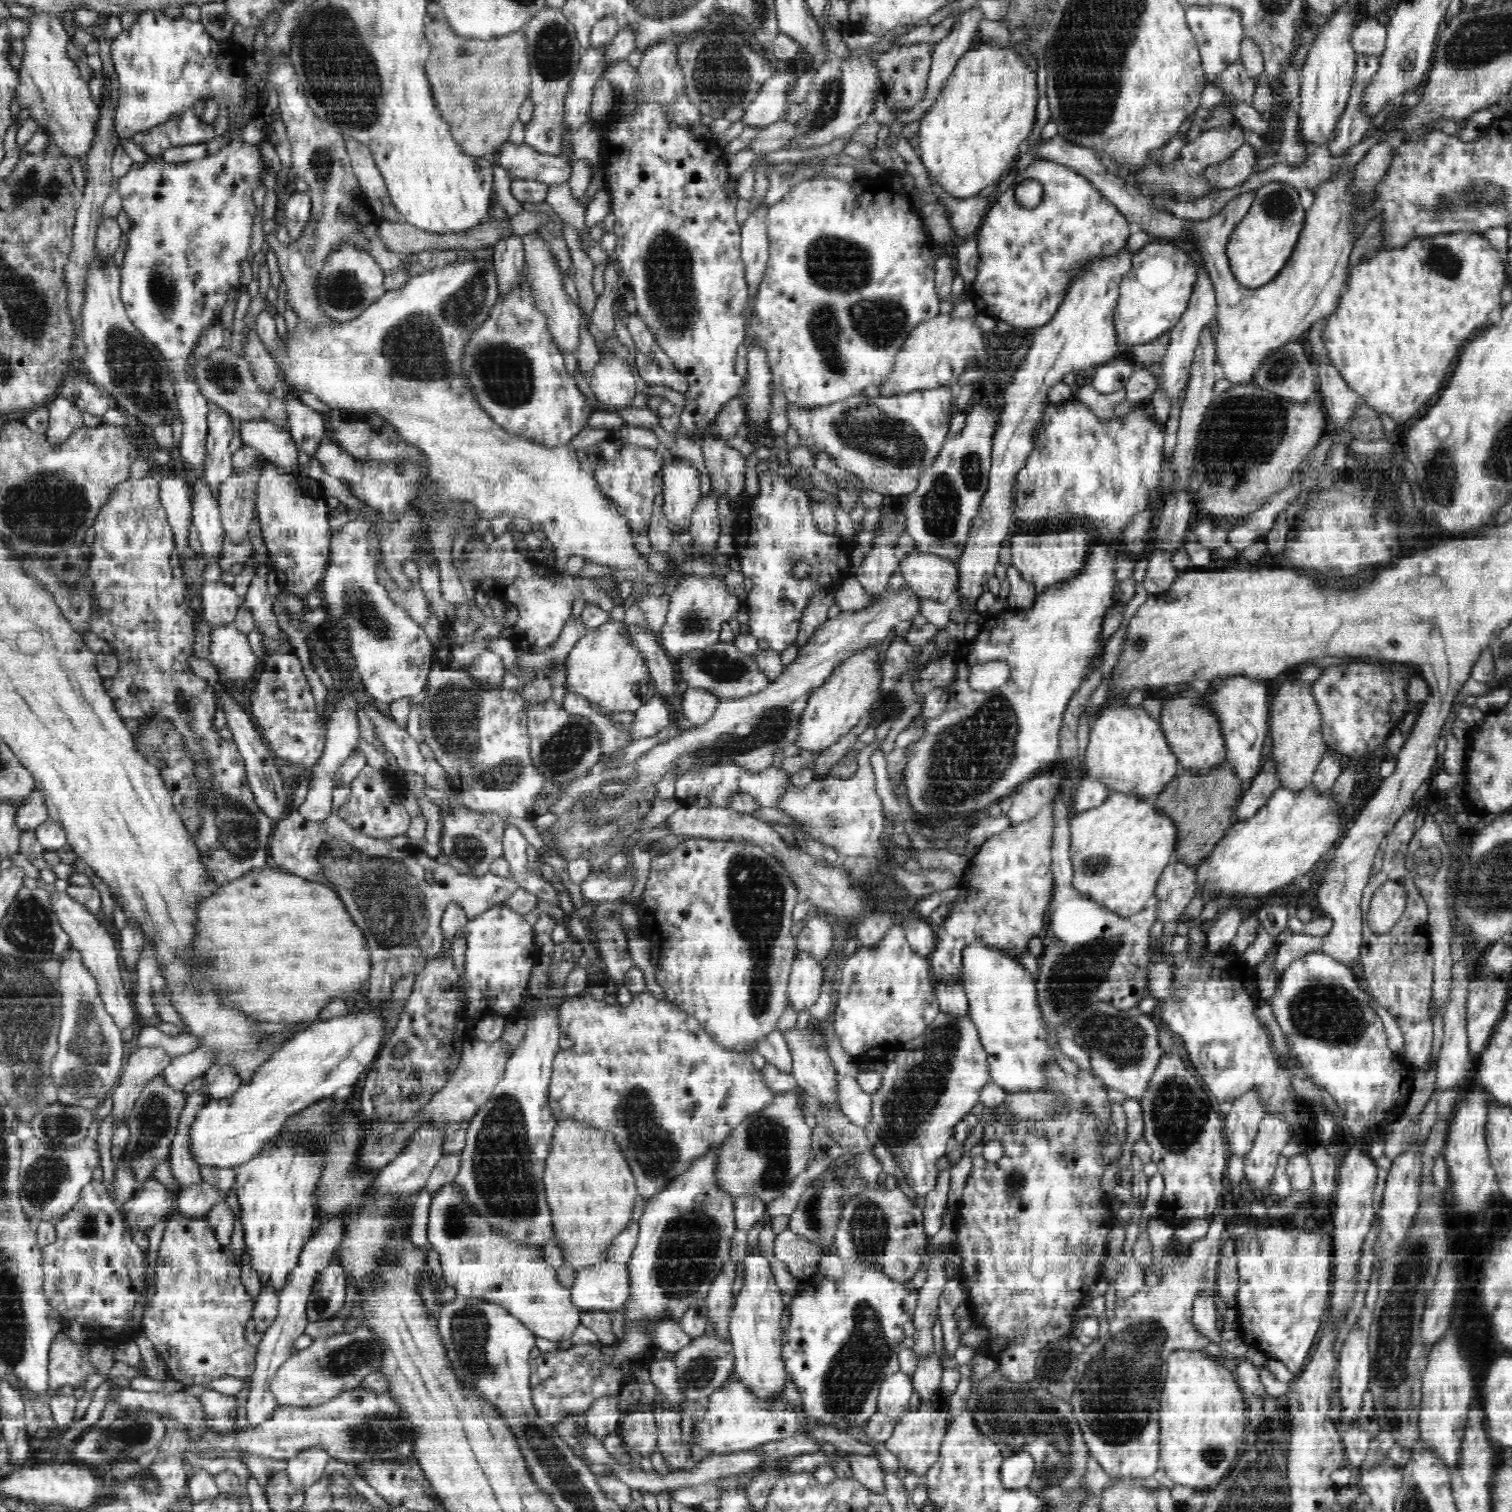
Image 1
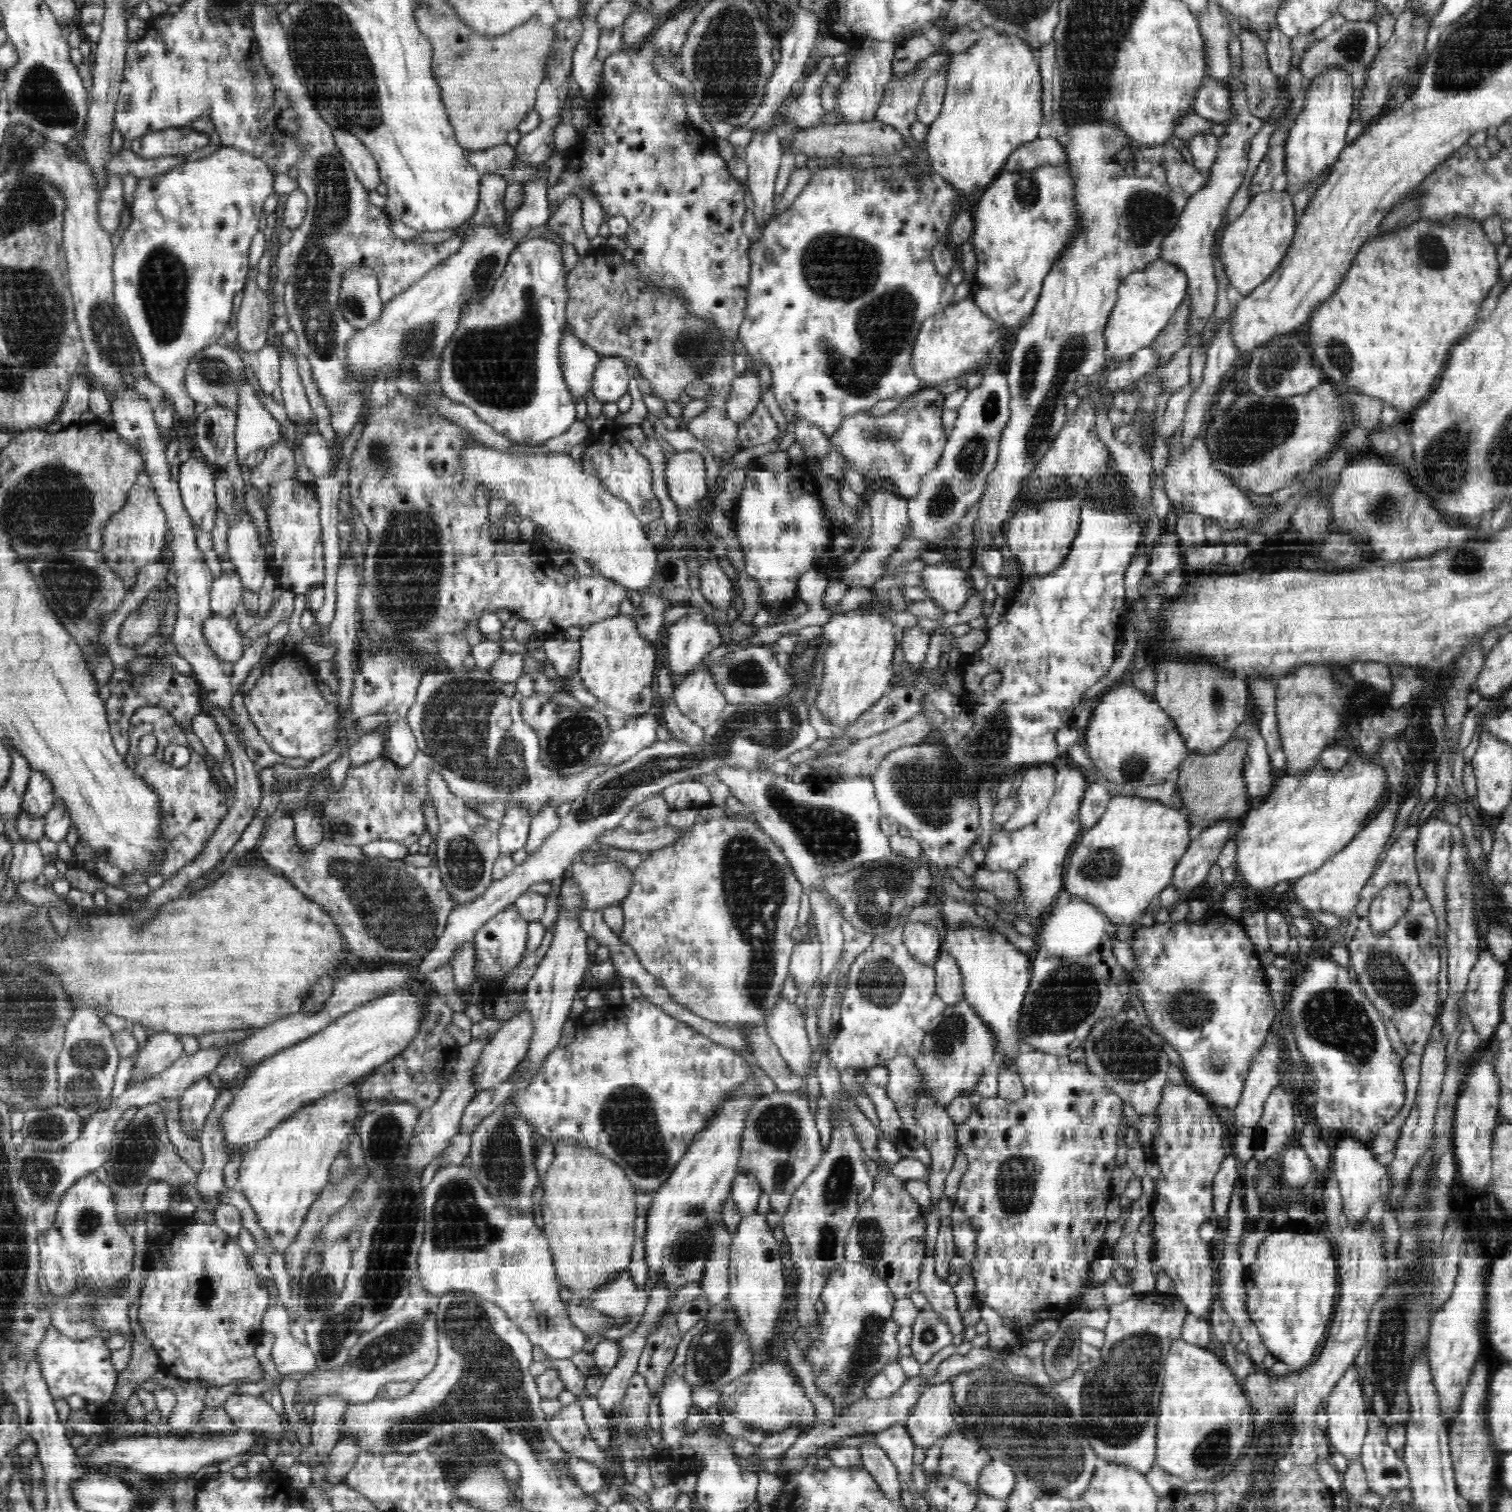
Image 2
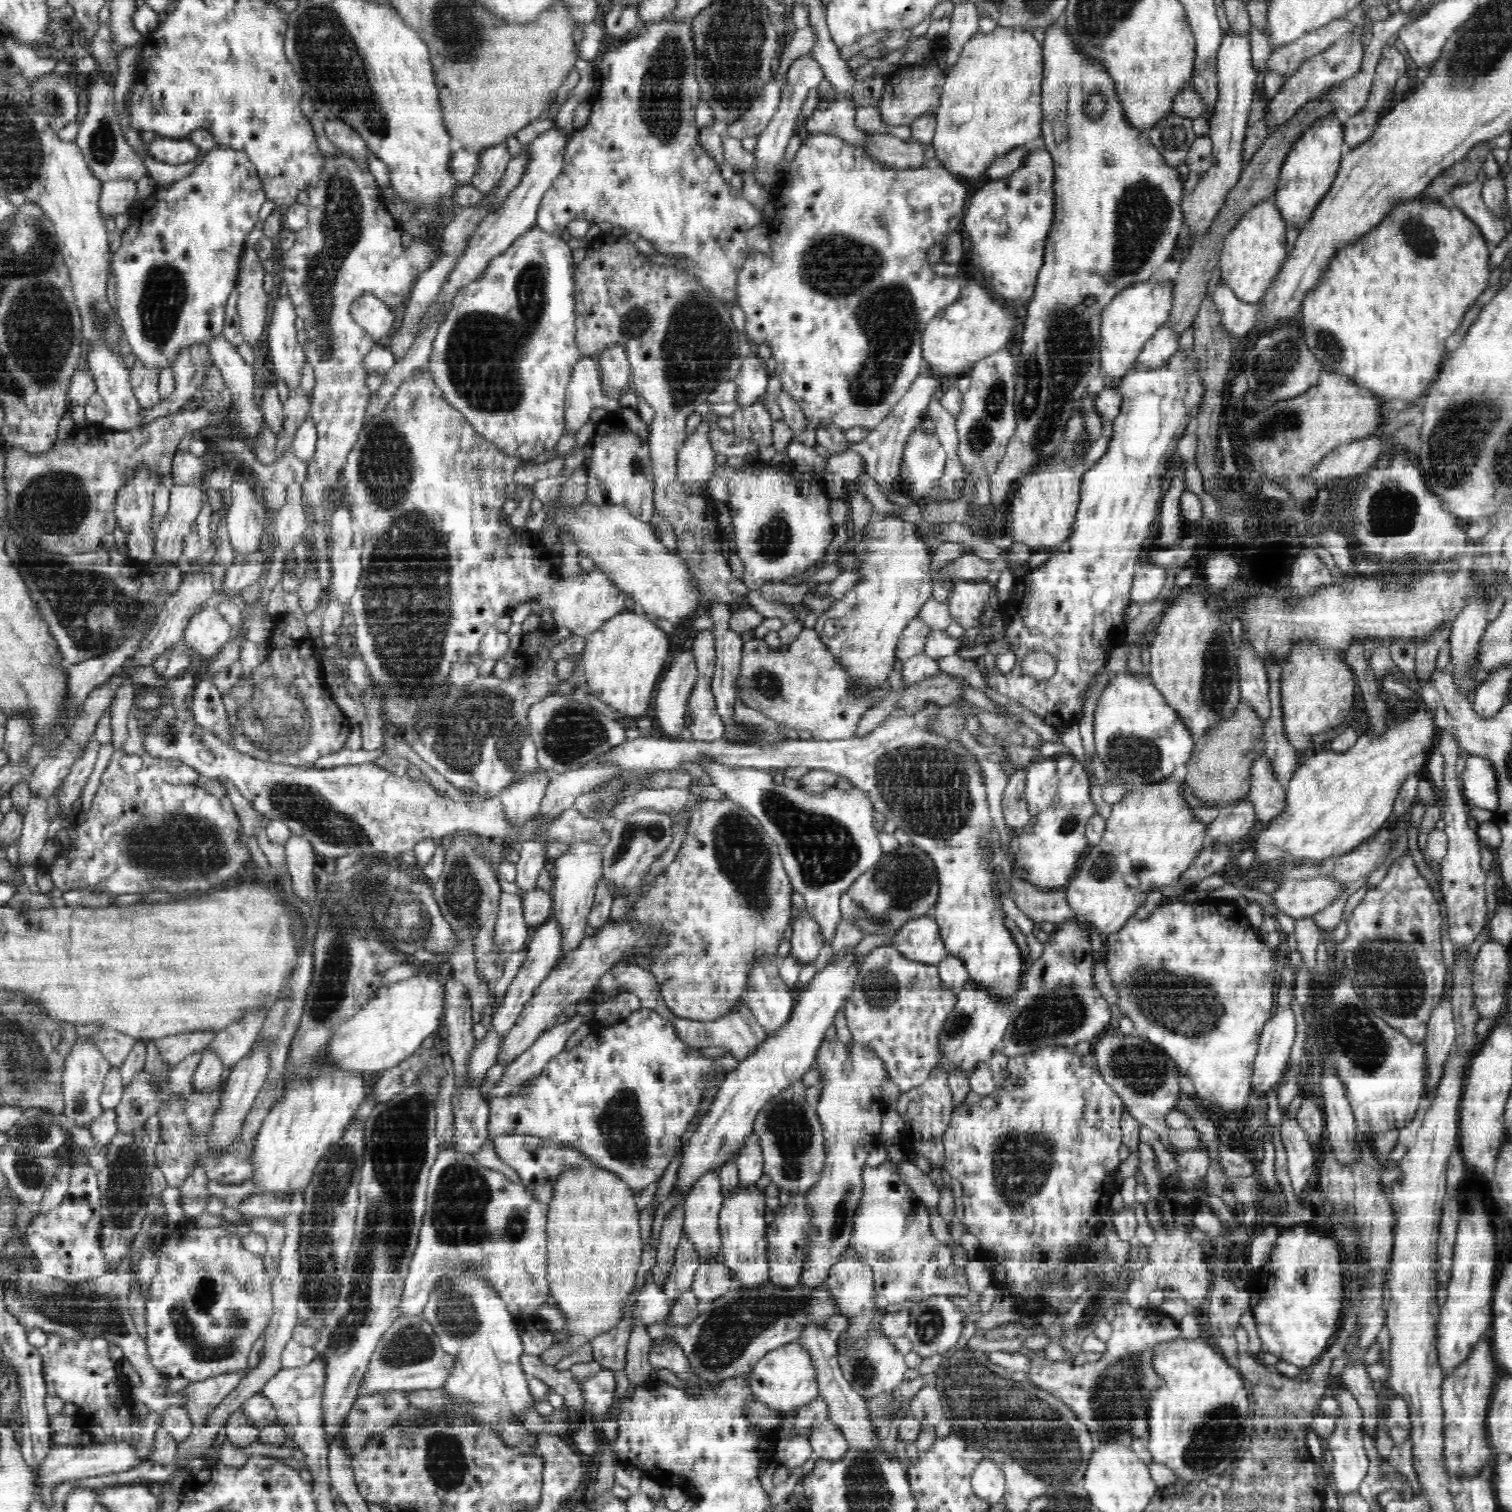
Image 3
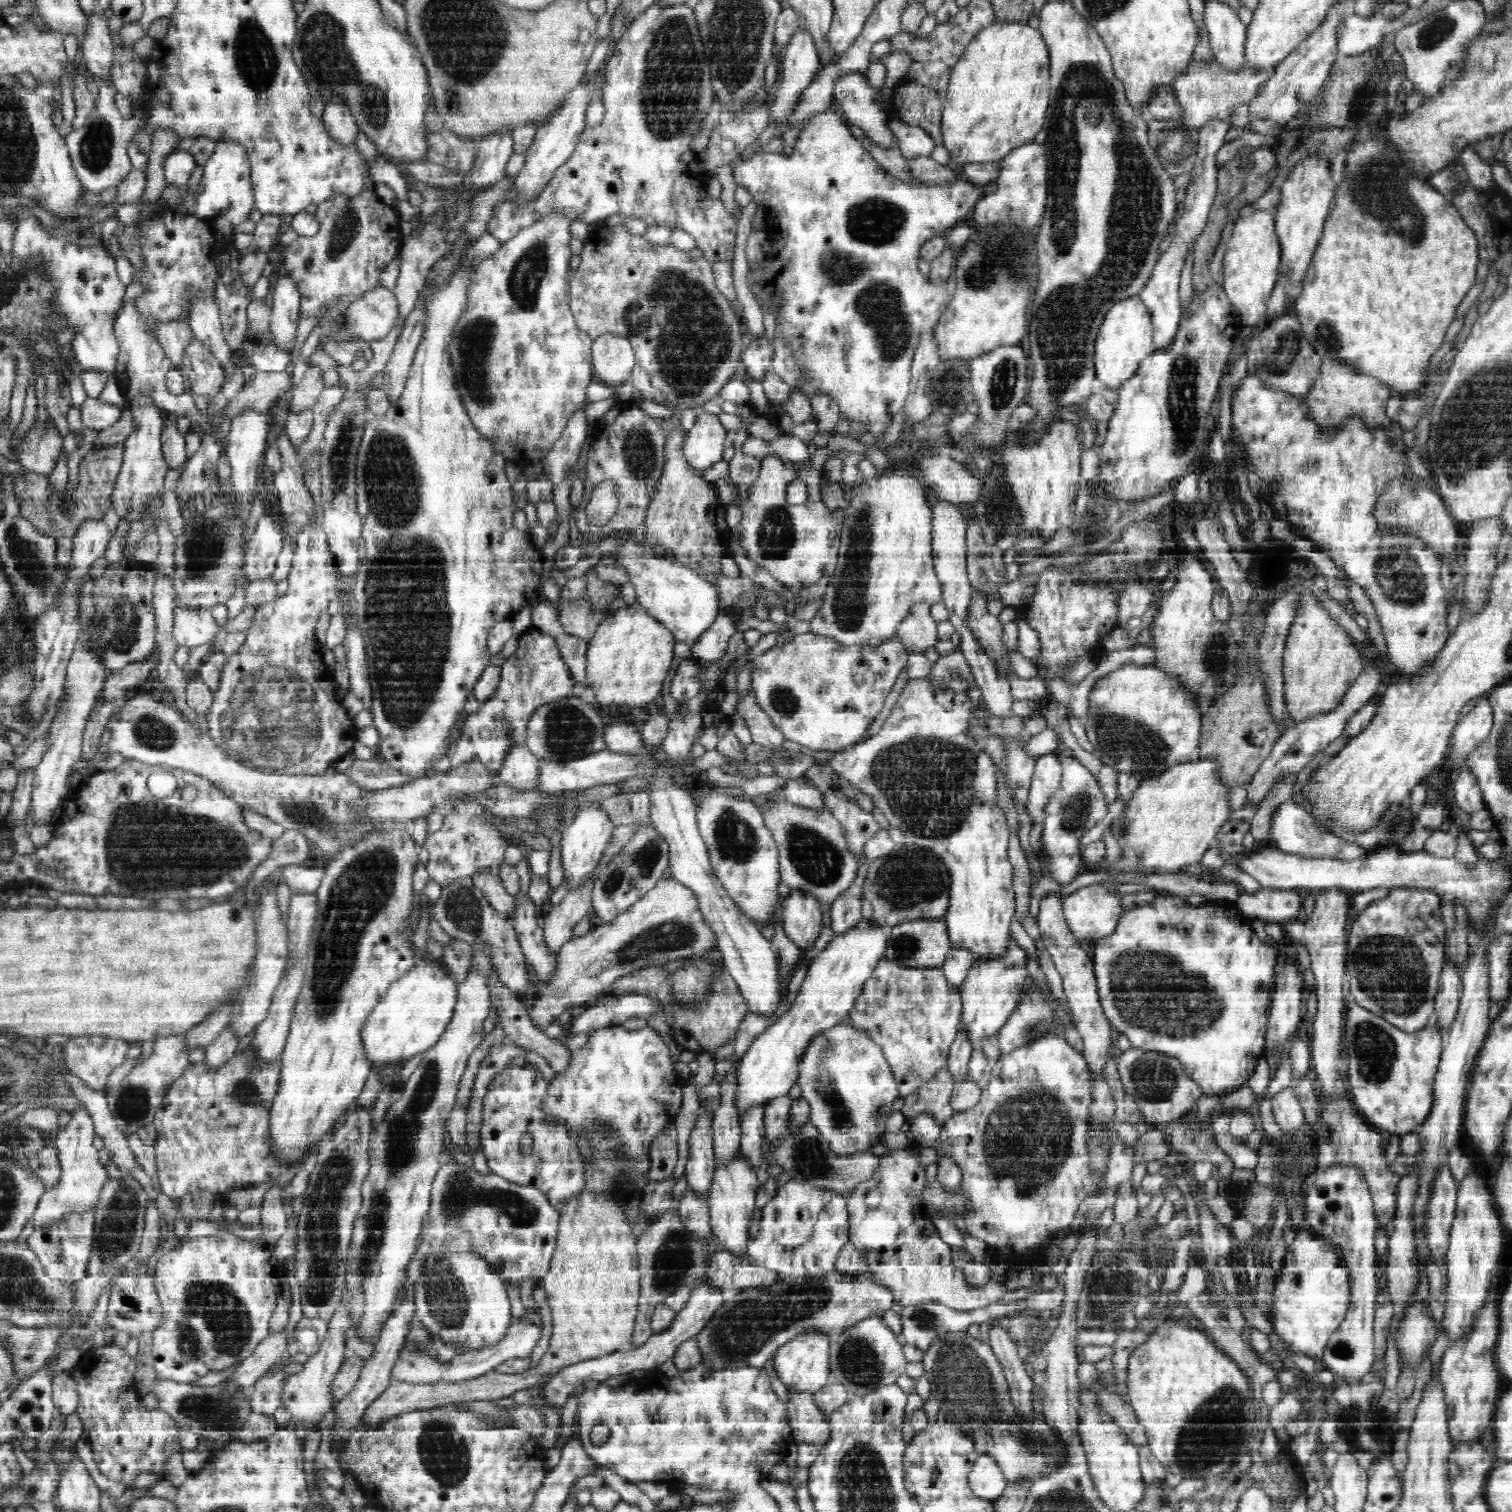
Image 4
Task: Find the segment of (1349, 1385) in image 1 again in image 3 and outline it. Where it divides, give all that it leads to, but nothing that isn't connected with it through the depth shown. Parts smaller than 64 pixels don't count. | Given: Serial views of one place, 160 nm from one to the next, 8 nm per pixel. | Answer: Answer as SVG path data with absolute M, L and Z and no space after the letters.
M1339 1386L1336 1389L1340 1389L1336 1399L1338 1402L1342 1402L1342 1416L1340 1416L1340 1420L1336 1419L1334 1424L1335 1432L1328 1439L1326 1448L1330 1449L1333 1454L1333 1462L1328 1466L1330 1480L1336 1485L1338 1496L1341 1498L1348 1492L1359 1490L1364 1476L1368 1474L1368 1464L1370 1462L1366 1452L1364 1452L1362 1434L1360 1434L1360 1428L1363 1428L1364 1413L1360 1408L1359 1402L1345 1387Z

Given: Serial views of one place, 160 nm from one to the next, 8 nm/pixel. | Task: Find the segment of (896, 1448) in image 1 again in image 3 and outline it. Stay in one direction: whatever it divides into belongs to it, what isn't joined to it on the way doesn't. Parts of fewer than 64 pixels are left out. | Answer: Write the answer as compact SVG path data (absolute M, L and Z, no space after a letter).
M926 1383L912 1398L909 1413L914 1415L914 1418L920 1421L920 1425L924 1428L935 1427L944 1417L942 1412L942 1402L940 1401L941 1394L935 1387L934 1383Z

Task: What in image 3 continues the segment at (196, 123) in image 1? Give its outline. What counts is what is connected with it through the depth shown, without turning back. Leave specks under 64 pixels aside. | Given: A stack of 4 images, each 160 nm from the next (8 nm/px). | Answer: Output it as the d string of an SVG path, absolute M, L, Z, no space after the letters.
M157 134L146 146L150 157L166 164L186 164L198 156L198 151L199 148L188 137L168 138Z

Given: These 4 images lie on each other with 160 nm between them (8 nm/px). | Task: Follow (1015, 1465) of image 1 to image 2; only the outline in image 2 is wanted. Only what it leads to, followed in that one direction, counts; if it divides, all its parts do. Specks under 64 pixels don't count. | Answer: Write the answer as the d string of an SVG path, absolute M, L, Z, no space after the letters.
M992 1460L980 1474L981 1489L992 1498L1007 1498L1015 1485L1015 1474L1011 1466L1003 1461Z

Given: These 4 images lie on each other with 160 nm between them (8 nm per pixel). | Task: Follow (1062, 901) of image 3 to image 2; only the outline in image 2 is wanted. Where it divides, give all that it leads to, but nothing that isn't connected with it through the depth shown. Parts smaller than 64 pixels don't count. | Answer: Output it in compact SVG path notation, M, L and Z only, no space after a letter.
M978 866L973 881L980 889L992 892L1000 902L1007 899L1018 898L1018 881L1015 880L1014 873L1010 871L996 871L995 873L986 870L983 866Z

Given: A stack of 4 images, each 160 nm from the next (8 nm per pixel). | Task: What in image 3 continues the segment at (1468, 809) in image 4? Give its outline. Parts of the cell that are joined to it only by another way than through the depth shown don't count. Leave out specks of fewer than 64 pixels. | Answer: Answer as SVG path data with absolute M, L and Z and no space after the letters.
M1470 754L1466 758L1465 770L1461 773L1461 787L1465 803L1471 809L1497 810L1497 771L1493 763L1481 755Z

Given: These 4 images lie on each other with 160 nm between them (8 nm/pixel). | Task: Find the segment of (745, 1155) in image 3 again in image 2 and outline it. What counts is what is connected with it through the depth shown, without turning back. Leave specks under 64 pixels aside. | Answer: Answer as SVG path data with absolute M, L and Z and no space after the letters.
M737 1173L732 1184L732 1199L742 1217L748 1218L757 1213L762 1188L758 1180L748 1173Z

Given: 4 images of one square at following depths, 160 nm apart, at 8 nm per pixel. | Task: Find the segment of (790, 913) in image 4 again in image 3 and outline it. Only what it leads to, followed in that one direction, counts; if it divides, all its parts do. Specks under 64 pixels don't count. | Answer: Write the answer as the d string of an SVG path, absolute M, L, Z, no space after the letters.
M801 910L795 911L791 924L791 956L796 957L802 965L814 962L825 945L818 922L806 910Z

